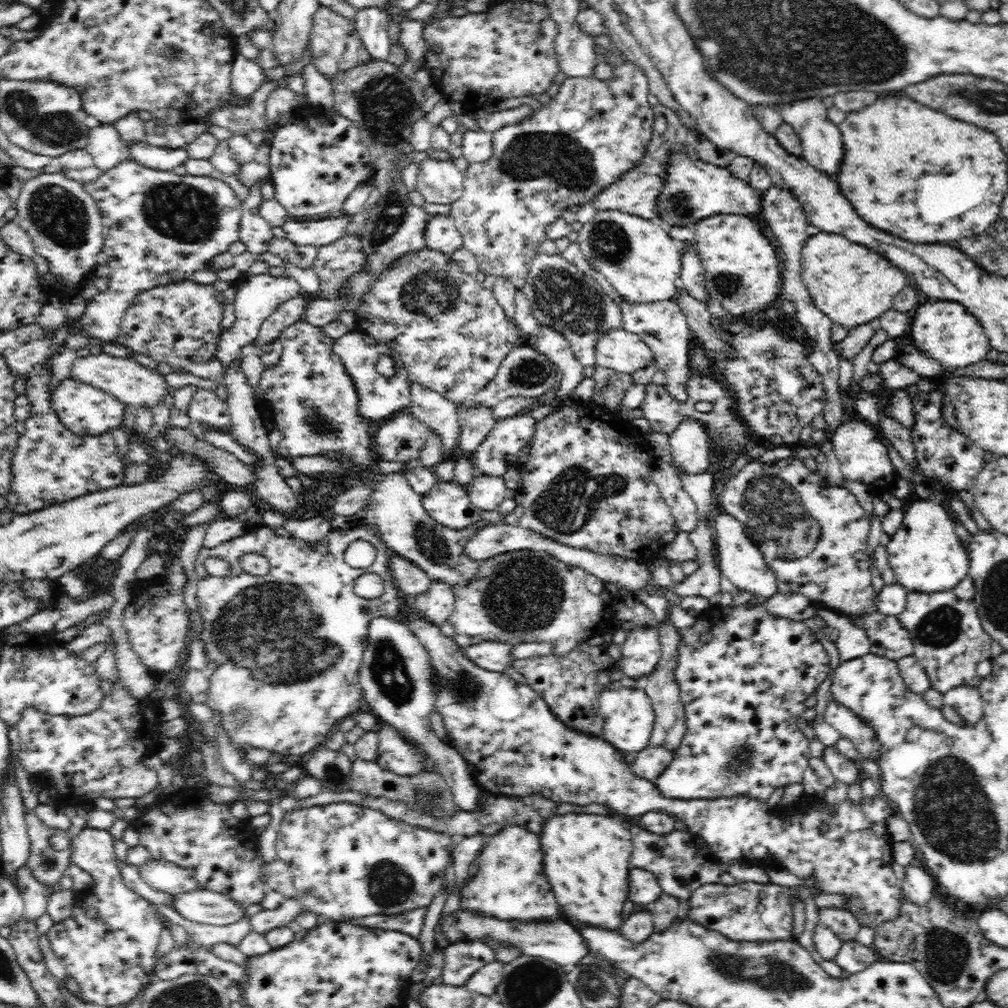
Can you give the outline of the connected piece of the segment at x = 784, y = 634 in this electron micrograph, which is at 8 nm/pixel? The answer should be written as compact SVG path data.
M747 604L738 607L724 607L720 614L714 616L700 616L692 627L683 629L680 644L678 645L679 658L678 668L676 668L676 680L680 687L681 702L685 709L686 733L684 734L681 746L674 751L672 762L662 771L662 774L653 783L658 787L659 792L668 799L712 799L748 795L758 801L767 801L778 786L788 786L789 784L800 784L804 780L804 772L808 774L810 749L809 739L800 732L798 720L807 710L805 701L808 696L816 691L820 684L826 680L830 673L830 658L824 651L822 644L803 621L774 617L770 615L764 604L748 607Z

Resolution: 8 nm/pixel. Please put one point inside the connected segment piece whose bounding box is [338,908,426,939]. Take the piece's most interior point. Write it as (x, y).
(411, 922)

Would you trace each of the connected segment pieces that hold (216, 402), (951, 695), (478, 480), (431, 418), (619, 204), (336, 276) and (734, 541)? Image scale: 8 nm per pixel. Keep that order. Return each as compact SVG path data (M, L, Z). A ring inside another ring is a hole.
M196 387L186 413L191 420L228 430L231 426L229 407L229 401L220 399L214 391Z
M960 686L942 694L944 704L958 712L968 727L974 726L984 714L983 701L977 688Z
M476 476L466 487L468 498L476 509L496 510L499 502L506 498L506 481L502 476Z
M409 380L410 385L410 412L418 419L432 428L440 436L443 444L443 454L452 459L458 454L458 415L456 403L450 402L446 397L418 384L415 380Z
M658 104L653 106L652 111L654 111L654 122L652 122L652 135L648 146L646 146L646 152L642 154L642 158L638 160L638 164L634 168L626 170L617 182L609 184L597 196L593 197L590 204L594 203L597 211L618 211L645 220L656 221L658 217L655 205L663 186L664 173L662 172L666 170L666 158L668 158L668 152L671 149L686 146L694 157L721 167L726 167L730 160L737 155L731 150L719 149L703 134L690 133L690 129L680 121L680 117L666 106Z
M354 234L319 247L312 267L321 280L317 296L334 298L344 280L367 264L361 245L361 236Z
M717 511L712 524L715 542L717 542L717 566L738 590L752 592L756 596L770 598L778 593L777 578L775 572L763 557L763 552L756 546L742 526L734 517L726 512Z

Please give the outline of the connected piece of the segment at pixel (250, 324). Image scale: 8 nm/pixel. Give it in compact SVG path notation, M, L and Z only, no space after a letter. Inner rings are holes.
M270 273L258 275L243 275L237 283L236 295L233 300L236 321L232 330L224 330L217 344L217 357L220 363L229 364L239 356L240 349L247 344L254 343L262 324L283 302L298 295L304 296L300 284L288 276L272 276Z

